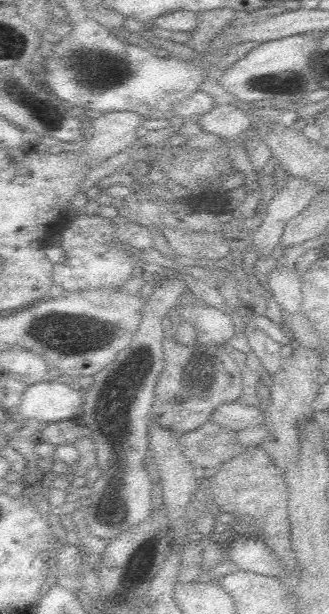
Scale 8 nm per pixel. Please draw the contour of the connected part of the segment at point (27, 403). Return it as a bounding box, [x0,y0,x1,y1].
[20,378,82,425]

